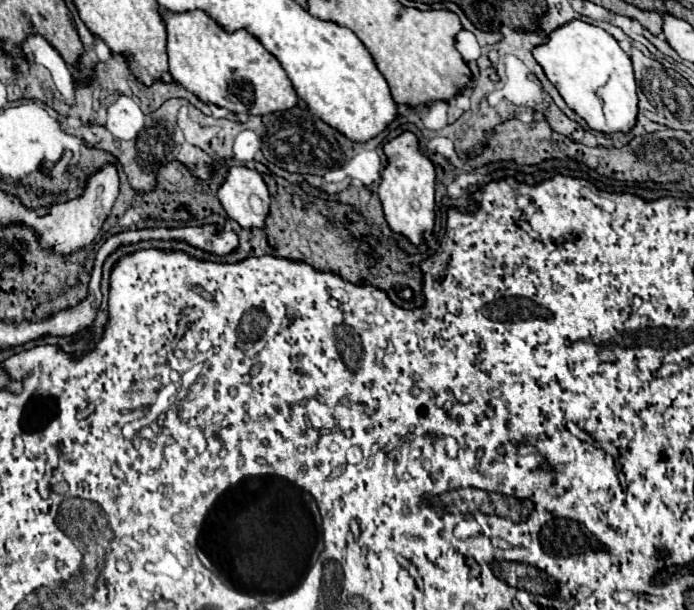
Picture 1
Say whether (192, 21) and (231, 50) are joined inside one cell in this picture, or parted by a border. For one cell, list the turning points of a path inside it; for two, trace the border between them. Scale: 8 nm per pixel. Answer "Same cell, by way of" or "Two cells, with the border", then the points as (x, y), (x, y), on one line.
Same cell, by way of (225, 47)

